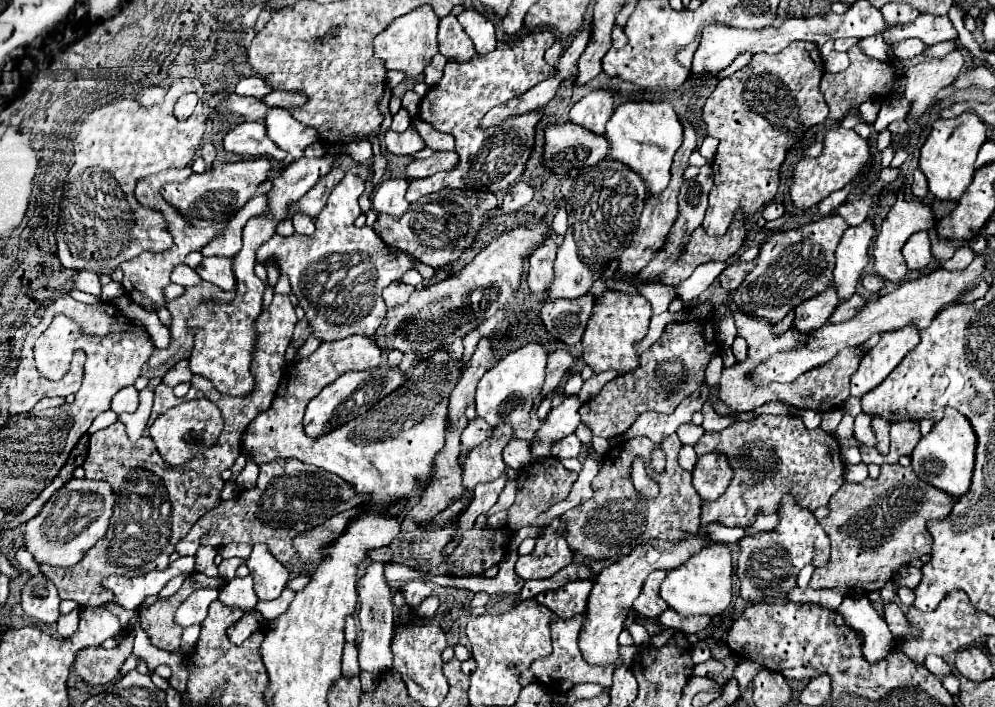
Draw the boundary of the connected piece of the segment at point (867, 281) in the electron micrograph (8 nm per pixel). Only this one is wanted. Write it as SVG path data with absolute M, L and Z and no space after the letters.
M866 275L866 277L862 279L862 285L864 285L864 289L866 289L868 293L880 293L880 291L884 291L886 281L884 281L882 277L878 277L878 275Z

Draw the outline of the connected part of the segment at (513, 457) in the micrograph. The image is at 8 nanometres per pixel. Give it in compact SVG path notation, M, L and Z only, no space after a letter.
M512 439L506 447L504 447L504 463L512 469L522 469L530 463L530 443L522 441L522 439Z

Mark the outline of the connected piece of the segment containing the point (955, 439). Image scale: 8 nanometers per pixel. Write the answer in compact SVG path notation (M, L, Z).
M948 407L944 411L944 419L938 421L932 427L932 431L918 441L918 445L912 453L912 469L916 471L916 475L920 479L926 479L930 485L934 485L954 497L960 497L972 485L976 447L978 447L978 439L974 435L970 421L956 409Z

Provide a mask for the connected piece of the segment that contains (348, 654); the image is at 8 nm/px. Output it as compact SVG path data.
M346 643L344 645L344 657L342 657L342 677L350 679L350 677L356 677L358 673L360 673L358 649L354 647L354 643Z

